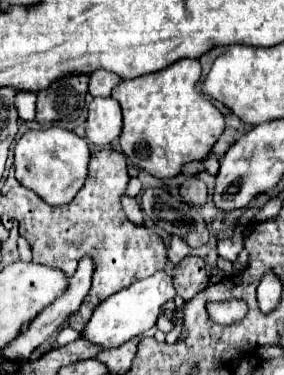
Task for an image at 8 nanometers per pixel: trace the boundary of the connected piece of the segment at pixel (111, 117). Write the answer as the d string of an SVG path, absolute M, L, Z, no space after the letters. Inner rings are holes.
M96 97L88 109L86 139L92 145L104 147L112 145L122 131L122 113L120 105L112 97Z

